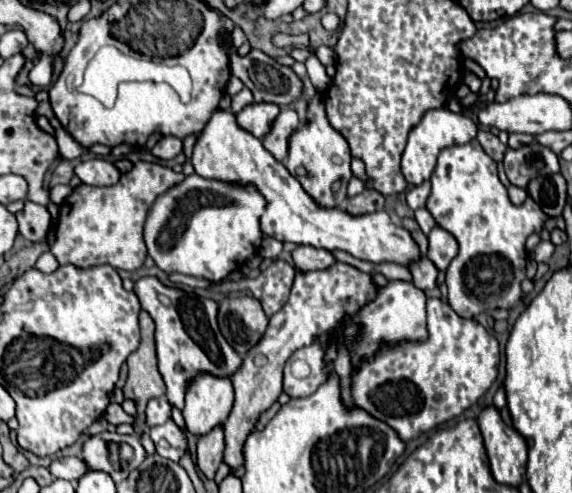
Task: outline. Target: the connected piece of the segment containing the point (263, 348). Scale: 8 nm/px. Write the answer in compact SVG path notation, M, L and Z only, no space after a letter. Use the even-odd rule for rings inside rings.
M337 261L330 270L296 272L288 302L274 316L270 316L262 342L258 342L258 346L246 354L242 370L238 370L238 374L232 378L236 400L230 418L222 426L226 436L224 462L230 468L242 466L242 442L246 440L246 434L250 434L254 428L258 414L270 408L282 394L282 368L286 358L290 358L294 350L330 334L344 314L356 314L370 298L374 298L374 282L370 280L370 274L364 274L349 264Z

